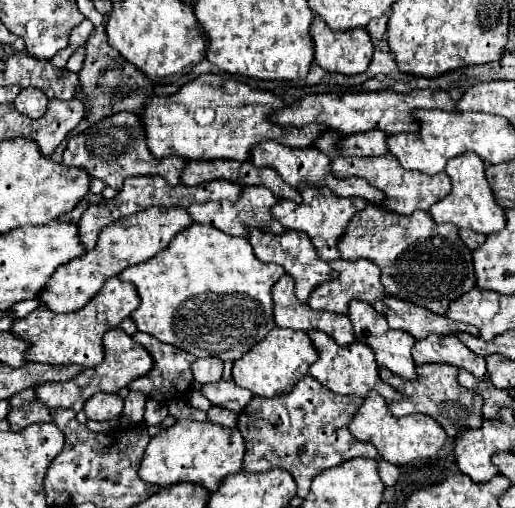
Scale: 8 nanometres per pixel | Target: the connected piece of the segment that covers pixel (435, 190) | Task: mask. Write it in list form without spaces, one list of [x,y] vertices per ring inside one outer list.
[[[339,156],[333,164],[331,170],[337,178],[349,178],[349,176],[359,176],[365,178],[371,186],[381,190],[387,196],[387,202],[383,206],[391,212],[405,214],[409,216],[413,210],[429,210],[435,202],[443,200],[451,192],[451,178],[441,172],[435,176],[427,176],[423,172],[405,172],[401,164],[397,164],[395,156],[377,156],[377,158],[349,158],[349,156]]]

